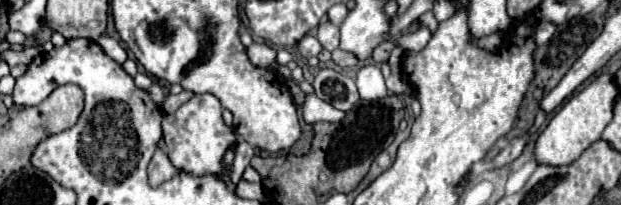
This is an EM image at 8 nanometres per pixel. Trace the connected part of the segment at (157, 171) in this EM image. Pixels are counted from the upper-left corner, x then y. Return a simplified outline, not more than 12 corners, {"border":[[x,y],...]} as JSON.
{"border":[[163,150],[149,162],[149,184],[155,188],[179,170]]}

